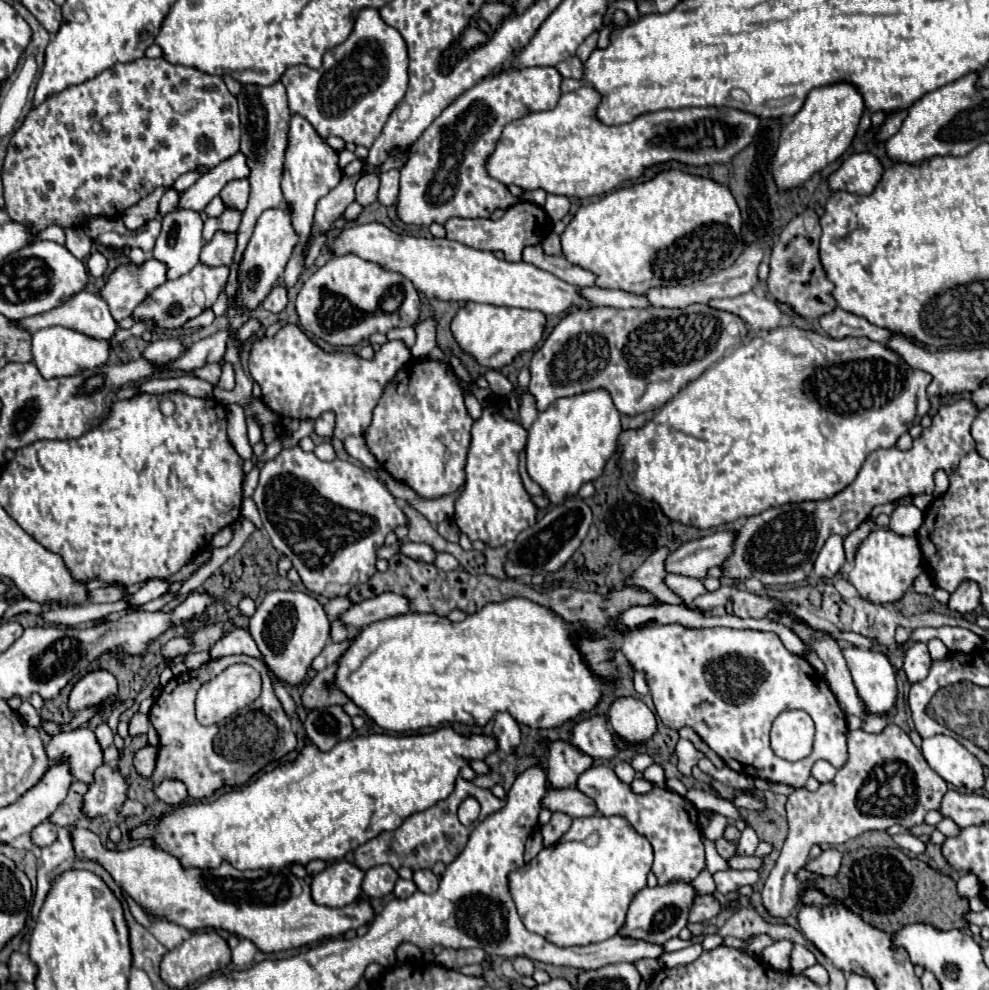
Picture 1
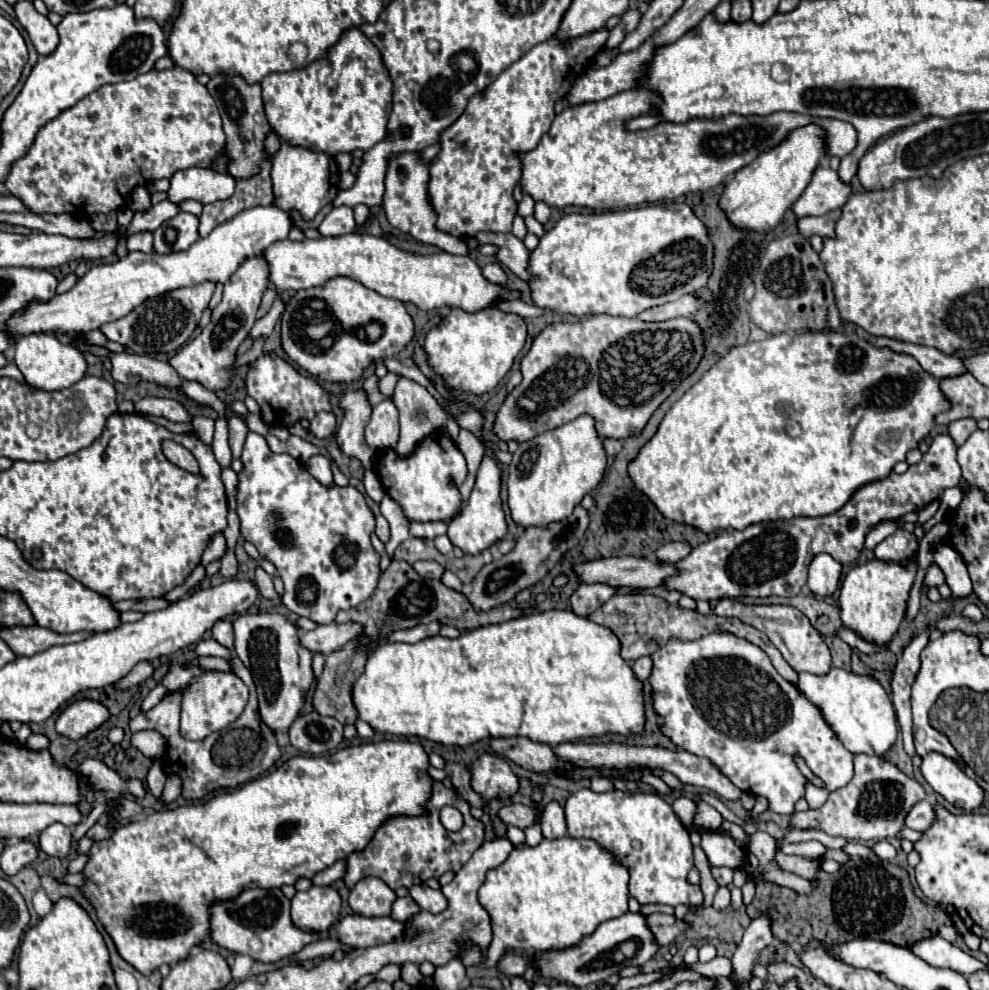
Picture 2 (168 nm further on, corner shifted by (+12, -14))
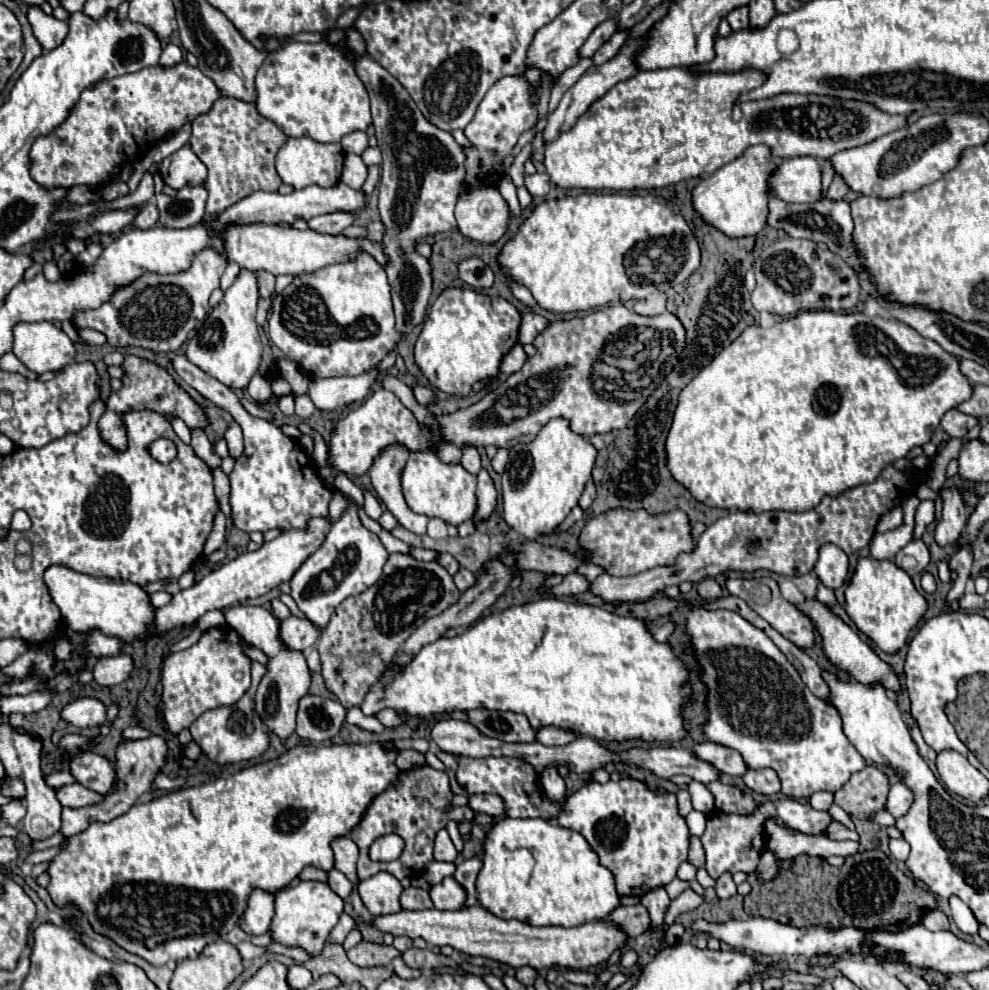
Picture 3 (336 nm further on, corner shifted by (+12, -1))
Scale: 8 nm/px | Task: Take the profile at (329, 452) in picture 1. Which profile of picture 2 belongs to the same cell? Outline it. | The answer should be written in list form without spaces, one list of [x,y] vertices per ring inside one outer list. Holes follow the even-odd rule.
[[[316,454],[316,456],[308,458],[306,468],[308,468],[308,472],[310,472],[318,482],[322,482],[322,484],[326,484],[326,486],[328,486],[328,484],[334,484],[332,472],[330,472],[330,462],[328,462],[326,456]]]

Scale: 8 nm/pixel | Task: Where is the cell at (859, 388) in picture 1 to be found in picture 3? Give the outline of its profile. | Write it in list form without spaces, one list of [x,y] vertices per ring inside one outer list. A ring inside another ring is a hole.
[[[802,311],[798,315],[790,317],[790,319],[784,319],[780,323],[776,323],[774,327],[770,329],[764,329],[760,325],[752,325],[748,327],[744,333],[740,333],[740,337],[736,341],[732,341],[732,345],[724,347],[720,355],[716,355],[712,359],[710,365],[706,365],[680,393],[680,399],[678,399],[678,407],[676,407],[676,413],[674,413],[674,421],[672,421],[672,427],[670,427],[670,433],[668,433],[668,439],[666,439],[666,455],[668,455],[668,469],[672,473],[672,477],[682,483],[698,501],[710,505],[710,507],[720,507],[720,509],[736,509],[736,511],[746,511],[746,509],[752,509],[754,513],[762,513],[762,511],[772,511],[772,509],[782,509],[782,511],[808,511],[808,509],[814,509],[824,495],[840,495],[842,491],[850,489],[850,487],[856,487],[856,485],[862,485],[862,483],[872,483],[880,471],[890,465],[892,461],[900,459],[900,457],[906,457],[908,451],[912,451],[914,447],[922,447],[930,441],[934,429],[940,425],[940,419],[944,417],[946,411],[950,409],[956,409],[956,405],[968,401],[972,397],[972,383],[968,381],[968,377],[964,377],[964,373],[960,373],[960,361],[956,355],[944,351],[940,345],[936,345],[936,341],[932,339],[926,339],[922,337],[920,333],[916,333],[916,329],[912,329],[910,325],[904,325],[902,321],[894,321],[894,319],[884,319],[884,317],[868,317],[864,313],[834,313],[834,311]]]

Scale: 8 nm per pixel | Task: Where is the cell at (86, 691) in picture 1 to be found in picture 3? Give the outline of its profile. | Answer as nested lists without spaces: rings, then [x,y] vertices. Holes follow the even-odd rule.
[[[92,697],[76,699],[64,707],[62,719],[76,727],[96,727],[106,721],[106,707]]]

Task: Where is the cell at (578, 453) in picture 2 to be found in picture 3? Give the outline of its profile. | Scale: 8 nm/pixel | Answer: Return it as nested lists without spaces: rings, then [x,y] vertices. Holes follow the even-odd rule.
[[[552,419],[532,443],[512,447],[510,461],[502,473],[504,521],[526,539],[552,537],[572,507],[578,505],[596,455],[594,445],[586,437],[570,431],[566,419]]]

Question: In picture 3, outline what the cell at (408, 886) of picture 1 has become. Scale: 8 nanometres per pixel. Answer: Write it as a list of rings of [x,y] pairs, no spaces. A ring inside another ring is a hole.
[[[416,887],[404,889],[400,903],[402,903],[402,909],[408,909],[408,911],[420,911],[420,909],[432,909],[434,907],[428,891],[416,889]]]

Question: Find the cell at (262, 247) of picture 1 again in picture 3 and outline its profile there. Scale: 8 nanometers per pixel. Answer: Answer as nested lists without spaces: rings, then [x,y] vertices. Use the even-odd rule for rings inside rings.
[[[242,269],[236,283],[224,293],[224,299],[212,309],[204,325],[198,329],[198,335],[188,341],[186,357],[198,365],[208,375],[216,377],[232,389],[248,387],[250,379],[258,373],[262,359],[262,343],[256,325],[256,303],[258,303],[258,285],[252,271]]]

